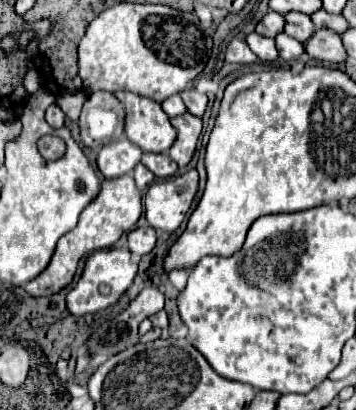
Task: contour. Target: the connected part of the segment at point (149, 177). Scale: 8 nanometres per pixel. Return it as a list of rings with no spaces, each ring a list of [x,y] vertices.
[[[137,164],[135,170],[133,170],[133,178],[135,178],[135,184],[141,192],[145,192],[149,188],[149,184],[155,180],[155,176],[143,166],[143,164]]]

